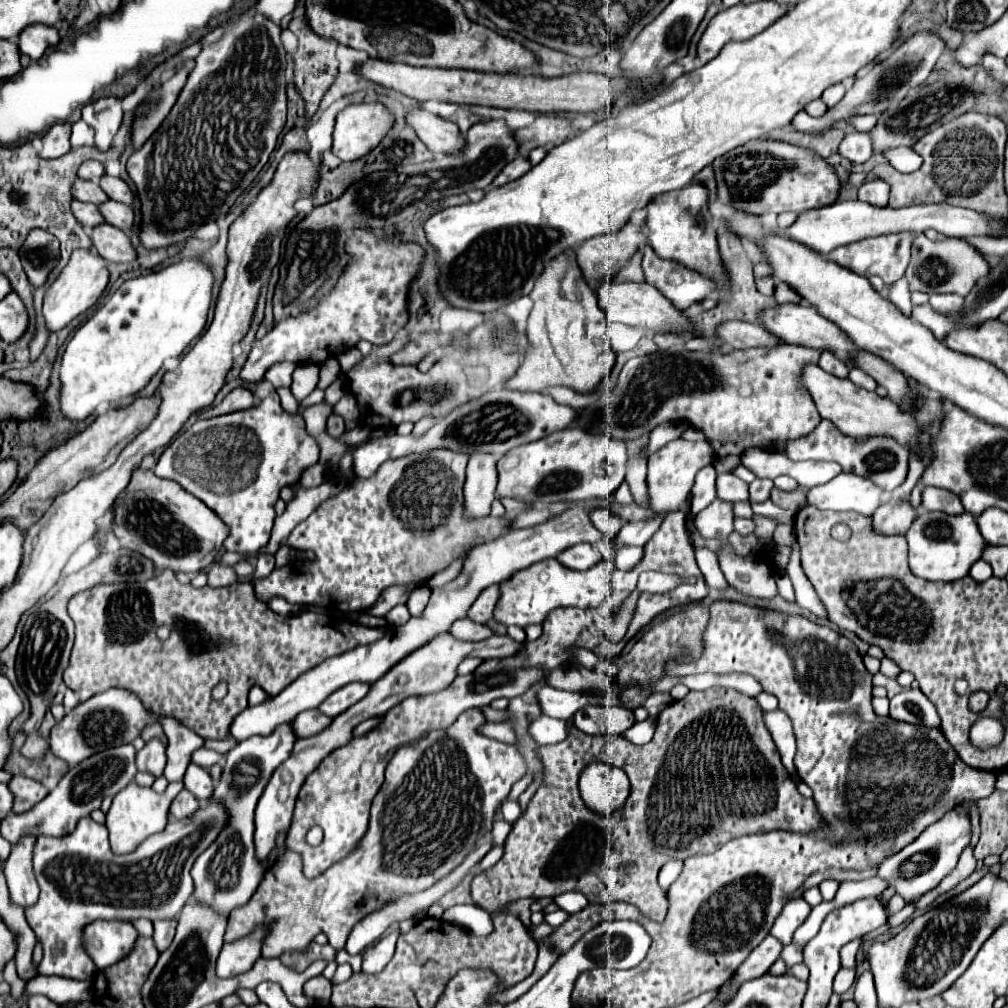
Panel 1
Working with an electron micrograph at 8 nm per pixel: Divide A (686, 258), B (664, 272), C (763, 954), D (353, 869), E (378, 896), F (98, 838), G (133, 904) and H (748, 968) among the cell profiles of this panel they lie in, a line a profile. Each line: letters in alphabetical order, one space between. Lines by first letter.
A
B
C H
D E
F G

